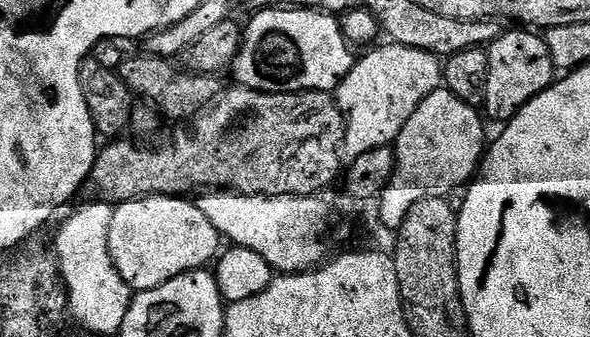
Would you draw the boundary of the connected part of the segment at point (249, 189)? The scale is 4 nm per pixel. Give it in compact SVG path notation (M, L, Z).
M237 84L231 85L231 90L223 89L221 93L219 93L218 97L214 99L213 102L210 103L209 106L205 106L202 111L200 111L196 117L192 120L187 121L185 124L179 125L182 126L179 130L174 130L170 134L170 139L166 142L166 147L162 146L133 146L130 142L122 142L123 140L114 140L109 144L103 145L101 149L99 149L98 154L94 157L94 167L92 168L92 172L86 178L86 184L84 187L85 193L90 193L89 196L93 201L96 202L108 202L111 204L117 204L120 202L131 202L132 200L136 200L137 198L151 198L154 194L172 194L175 196L190 196L193 195L193 190L197 188L197 186L206 186L207 191L213 192L216 190L229 190L235 194L246 194L246 195L257 195L264 198L280 198L286 195L293 196L314 196L319 192L318 190L322 190L325 186L330 186L334 182L334 177L339 177L340 171L343 169L344 161L342 162L342 158L344 159L344 143L346 141L346 120L342 117L342 110L339 109L337 101L329 93L323 92L321 90L309 90L308 92L304 92L303 94L261 94L260 92L256 92L255 90L249 90L248 88L244 88L243 86L239 86Z

